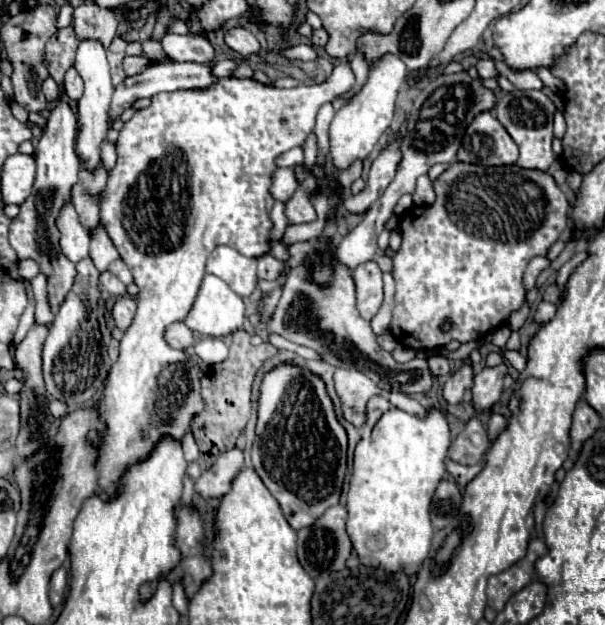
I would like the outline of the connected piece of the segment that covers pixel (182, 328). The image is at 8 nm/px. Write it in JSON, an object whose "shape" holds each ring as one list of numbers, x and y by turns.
{"shape":[[185,323,169,325,165,331,165,339,173,349,189,349,195,343,195,335]]}

